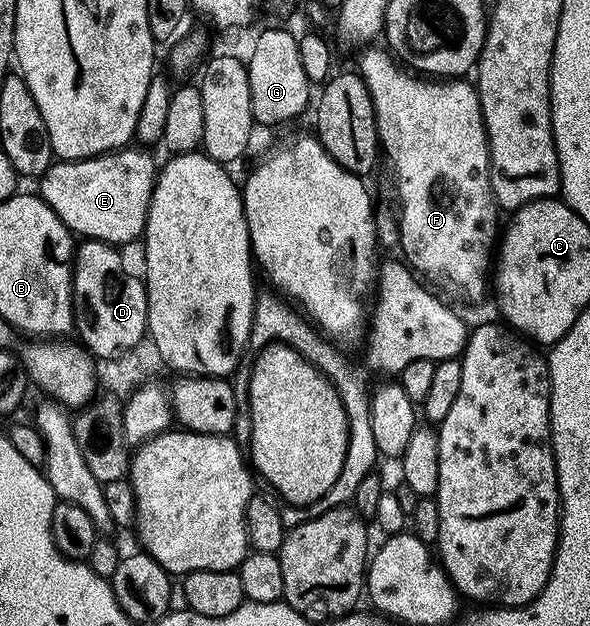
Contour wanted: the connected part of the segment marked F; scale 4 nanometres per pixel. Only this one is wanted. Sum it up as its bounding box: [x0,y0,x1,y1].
[357,49,501,302]

